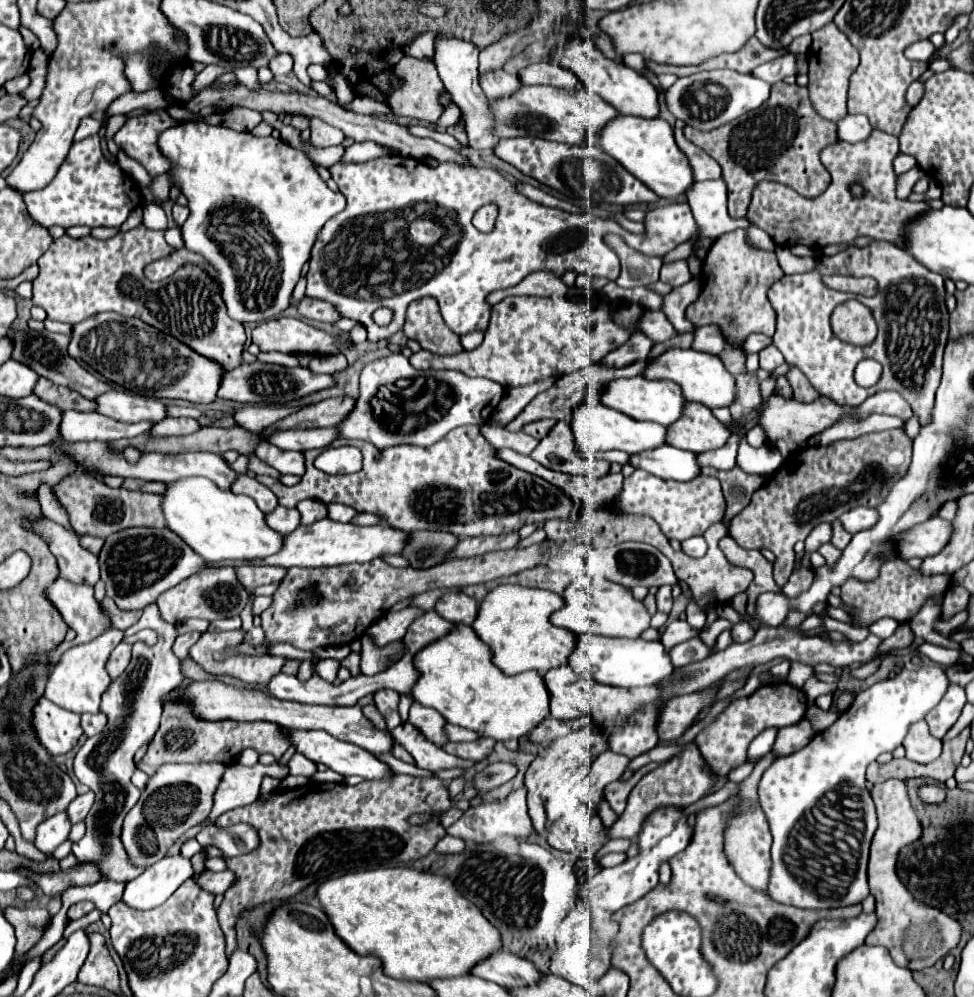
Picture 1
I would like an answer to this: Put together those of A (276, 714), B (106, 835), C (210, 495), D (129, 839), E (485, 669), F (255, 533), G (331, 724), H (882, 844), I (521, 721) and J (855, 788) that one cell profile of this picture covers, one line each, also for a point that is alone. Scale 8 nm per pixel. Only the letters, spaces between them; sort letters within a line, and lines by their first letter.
A G
B
C F
D
E I
H
J

